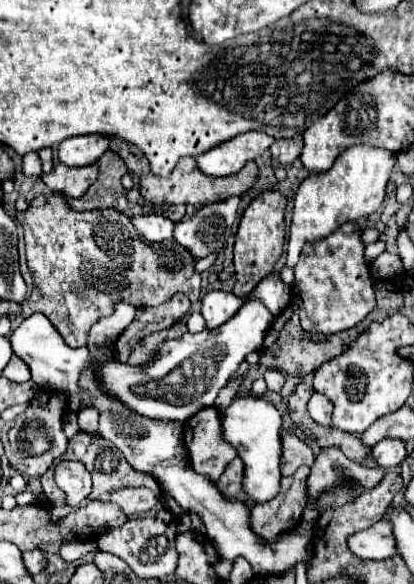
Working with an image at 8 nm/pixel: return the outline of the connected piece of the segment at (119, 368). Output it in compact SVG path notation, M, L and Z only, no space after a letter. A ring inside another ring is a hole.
M246 301L224 325L200 333L184 333L174 341L174 347L168 353L156 355L144 365L132 367L118 361L96 365L98 385L106 397L120 401L138 415L184 423L194 417L194 413L214 405L218 391L236 375L246 355L262 349L272 321L272 313L260 301Z

